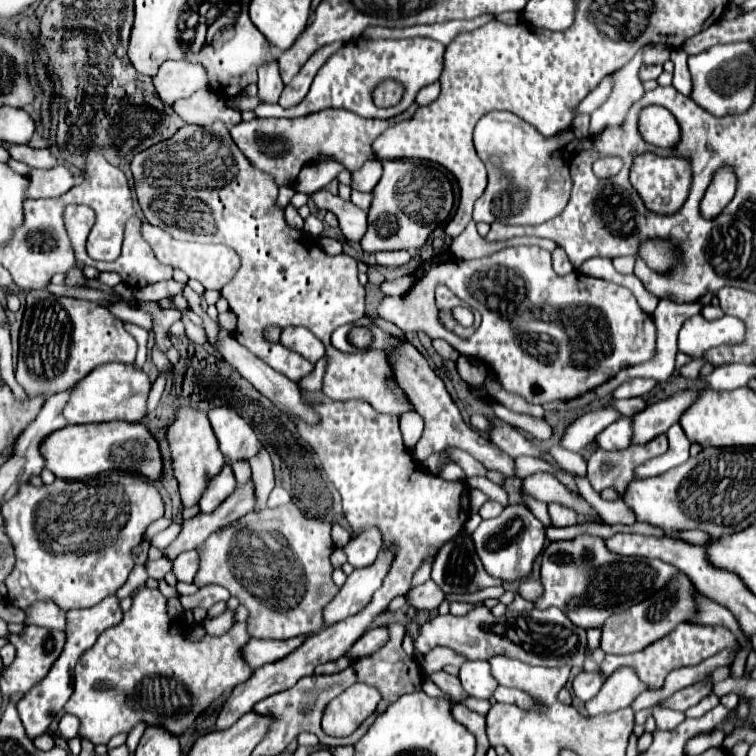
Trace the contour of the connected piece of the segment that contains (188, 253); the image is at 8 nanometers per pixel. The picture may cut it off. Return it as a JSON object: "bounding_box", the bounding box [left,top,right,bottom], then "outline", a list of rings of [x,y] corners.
{"bounding_box":[141,222,239,290],"outline":[[[143,222],[141,234],[149,242],[149,246],[155,250],[155,256],[159,258],[159,262],[163,262],[171,268],[183,270],[189,278],[199,280],[205,286],[205,290],[221,290],[235,276],[235,272],[239,268],[239,256],[235,254],[233,248],[227,248],[221,244],[179,242],[179,240],[173,240],[165,230],[161,230],[149,222]]]}

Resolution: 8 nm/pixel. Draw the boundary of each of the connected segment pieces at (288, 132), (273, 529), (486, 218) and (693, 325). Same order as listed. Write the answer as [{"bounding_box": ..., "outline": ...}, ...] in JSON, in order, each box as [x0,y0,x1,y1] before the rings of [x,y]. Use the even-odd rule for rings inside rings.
[{"bounding_box":[231,104,417,186],"outline":[[[413,104],[403,114],[391,118],[391,120],[369,120],[355,112],[347,110],[321,110],[315,114],[307,114],[301,118],[253,118],[249,122],[241,122],[231,128],[231,138],[243,152],[243,156],[255,166],[257,170],[269,174],[275,184],[281,186],[293,186],[299,170],[307,162],[315,162],[319,158],[331,158],[345,166],[345,170],[355,172],[363,162],[377,160],[373,154],[371,144],[375,138],[383,134],[389,126],[401,122],[403,118],[411,118],[417,110],[417,104]]]},{"bounding_box":[195,502,339,640],"outline":[[[291,502],[281,508],[265,508],[261,512],[245,514],[239,522],[211,534],[203,546],[199,546],[201,568],[195,576],[195,584],[219,584],[225,586],[231,596],[237,596],[243,606],[249,610],[249,632],[253,638],[263,640],[287,640],[299,634],[315,634],[323,628],[323,606],[335,598],[339,588],[331,580],[331,562],[329,556],[335,550],[331,540],[331,524],[305,518],[299,508]]]},{"bounding_box":[473,112,571,224],"outline":[[[489,112],[477,122],[473,142],[489,172],[489,184],[483,196],[475,202],[475,222],[543,224],[565,208],[571,192],[569,166],[565,160],[553,160],[551,152],[571,142],[569,130],[545,138],[535,126],[523,122],[511,112]]]},{"bounding_box":[679,316,745,358],"outline":[[[691,316],[679,330],[679,350],[691,358],[699,358],[709,348],[741,344],[745,338],[745,324],[735,316],[723,316],[719,320],[705,320],[703,316]]]}]

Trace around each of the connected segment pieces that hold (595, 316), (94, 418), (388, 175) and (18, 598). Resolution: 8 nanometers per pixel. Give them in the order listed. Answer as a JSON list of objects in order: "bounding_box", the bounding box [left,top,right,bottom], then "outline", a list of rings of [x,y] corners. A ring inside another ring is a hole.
[{"bounding_box":[379,246,655,404],"outline":[[[539,246],[505,248],[493,256],[467,262],[457,258],[447,260],[445,264],[433,268],[419,282],[415,282],[403,298],[385,296],[379,304],[379,314],[381,318],[399,326],[403,332],[423,330],[431,338],[443,338],[463,356],[485,360],[489,368],[493,368],[491,372],[503,384],[505,390],[517,392],[533,404],[577,398],[587,390],[613,378],[621,368],[647,362],[655,352],[653,318],[639,308],[635,296],[627,288],[599,278],[583,276],[579,272],[557,276],[551,266],[551,254],[547,250],[541,250]],[[437,284],[445,284],[455,296],[459,296],[471,308],[477,308],[481,312],[481,326],[469,340],[463,340],[459,336],[447,336],[447,330],[441,328],[439,332],[435,328],[433,294]]]},{"bounding_box":[63,362,151,424],"outline":[[[109,362],[103,366],[97,366],[83,378],[83,382],[77,382],[71,390],[71,400],[67,400],[67,406],[63,408],[63,416],[69,424],[97,424],[97,422],[141,422],[147,416],[147,398],[151,392],[151,380],[149,376],[131,364],[121,362]]]},{"bounding_box":[361,160,455,254],"outline":[[[385,160],[383,176],[373,188],[373,196],[369,228],[361,238],[361,248],[365,252],[407,250],[417,254],[429,234],[449,218],[455,206],[455,192],[447,174],[431,164],[413,160]]]},{"bounding_box":[3,474,163,610],"outline":[[[109,474],[91,480],[55,480],[49,486],[35,488],[23,484],[11,502],[3,504],[5,532],[15,548],[15,568],[7,576],[7,602],[25,610],[35,600],[55,600],[63,610],[91,608],[103,598],[113,596],[135,566],[131,550],[143,540],[147,526],[163,516],[163,500],[153,482],[133,474]]]}]

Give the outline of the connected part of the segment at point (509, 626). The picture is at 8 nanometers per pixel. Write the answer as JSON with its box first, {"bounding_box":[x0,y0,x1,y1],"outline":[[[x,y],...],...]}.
{"bounding_box":[415,606,587,668],"outline":[[[475,606],[469,614],[465,616],[453,616],[453,614],[447,614],[447,616],[435,616],[433,620],[425,622],[421,628],[419,628],[419,636],[415,638],[415,650],[421,652],[421,654],[427,654],[429,650],[433,650],[435,646],[447,646],[447,648],[453,648],[457,650],[459,654],[467,656],[469,660],[489,660],[493,656],[507,656],[507,658],[517,658],[525,664],[531,664],[531,666],[573,666],[573,668],[581,668],[583,666],[583,660],[585,660],[585,654],[587,654],[587,636],[585,636],[585,630],[575,626],[561,610],[557,608],[547,608],[547,610],[537,610],[533,608],[531,612],[515,612],[515,610],[509,610],[505,612],[505,616],[501,618],[495,618],[491,614],[491,610],[487,610],[485,606]]]}

